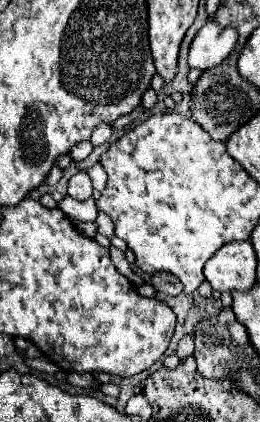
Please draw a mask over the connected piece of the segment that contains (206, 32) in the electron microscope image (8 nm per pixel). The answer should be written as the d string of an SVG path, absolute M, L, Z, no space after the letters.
M209 20L195 36L189 48L189 66L199 70L209 70L219 66L235 48L237 32L229 26L219 26Z

